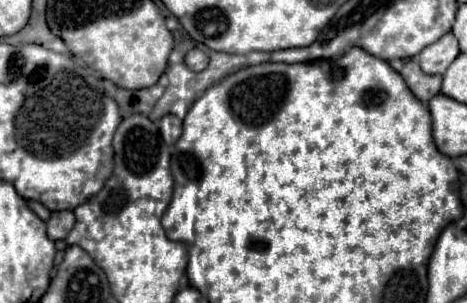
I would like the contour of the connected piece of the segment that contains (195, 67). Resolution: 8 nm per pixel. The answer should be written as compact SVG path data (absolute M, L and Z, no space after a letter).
M191 49L187 55L185 55L185 65L191 69L191 71L203 71L205 67L207 67L207 63L209 63L209 57L207 57L207 53L205 51L201 51L201 49Z

